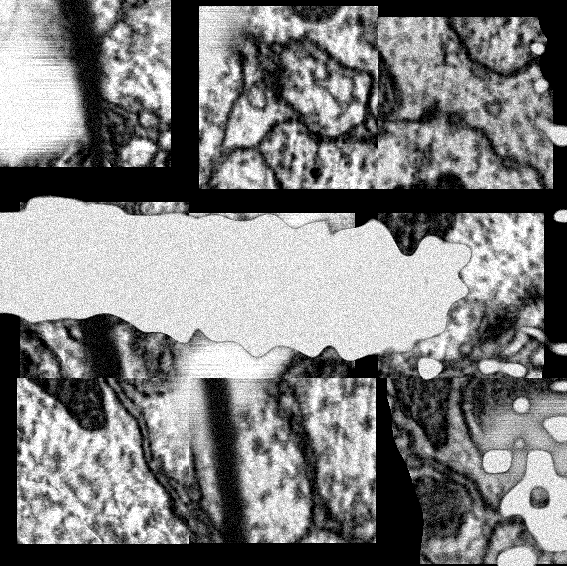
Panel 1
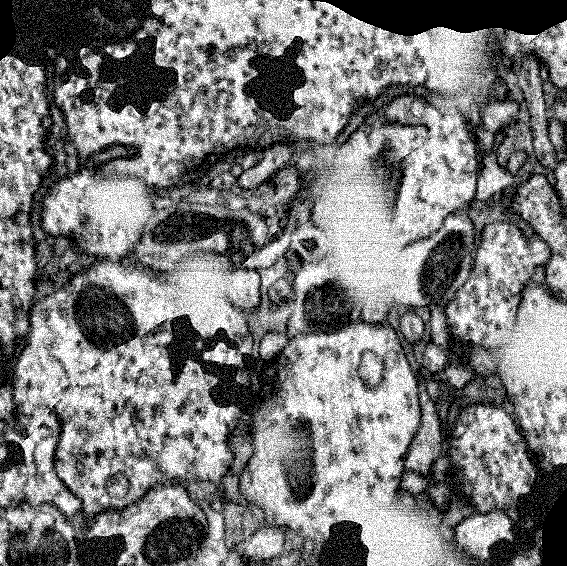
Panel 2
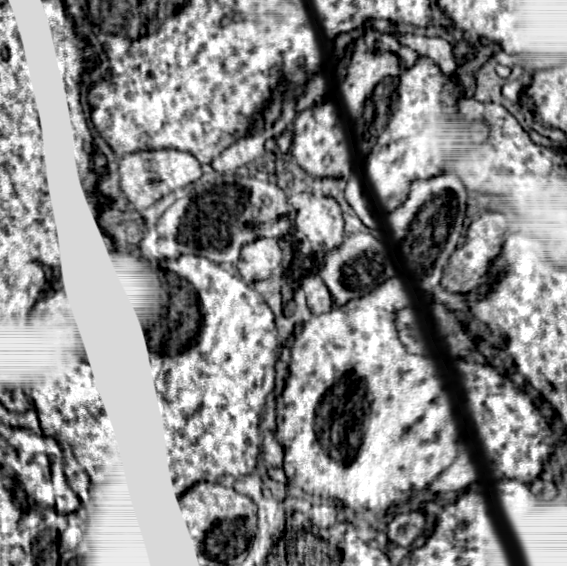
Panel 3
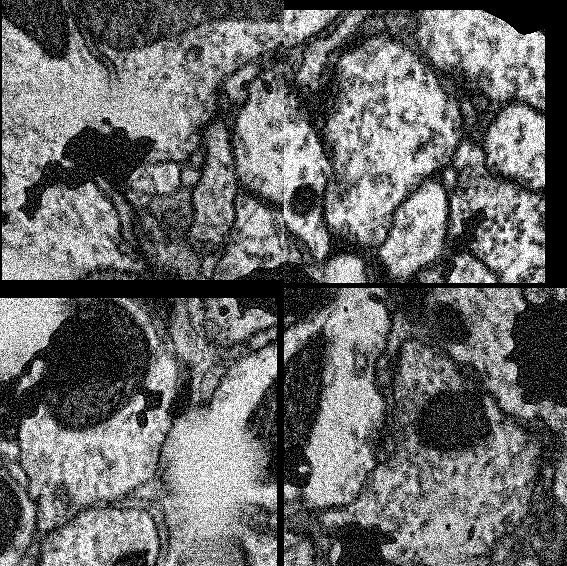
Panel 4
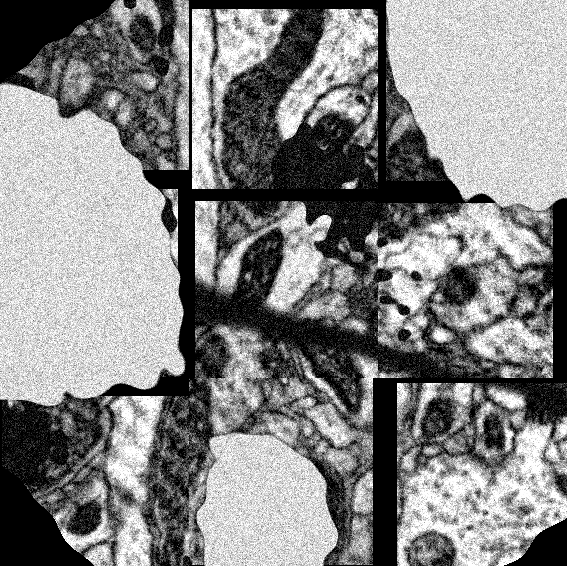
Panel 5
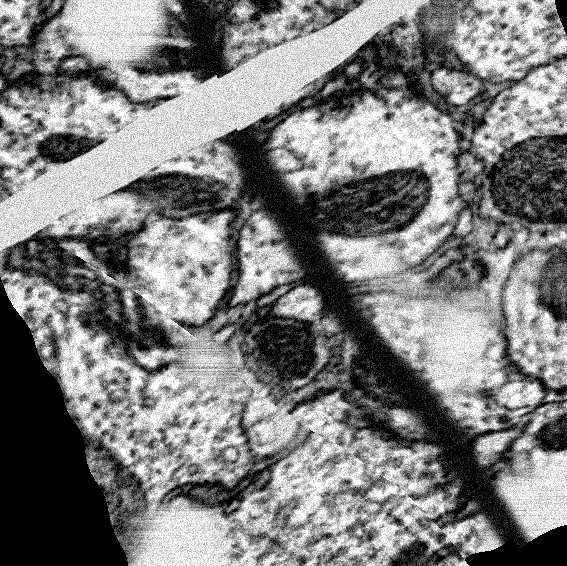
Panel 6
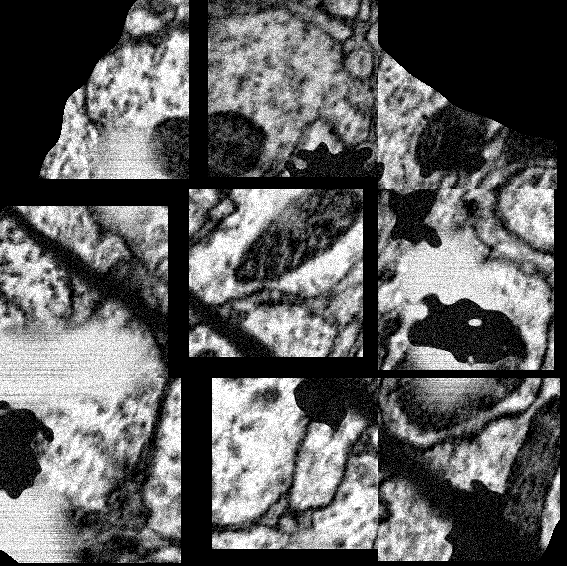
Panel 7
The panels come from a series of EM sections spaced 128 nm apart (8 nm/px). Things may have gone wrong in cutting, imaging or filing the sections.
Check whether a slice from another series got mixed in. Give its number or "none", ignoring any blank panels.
5

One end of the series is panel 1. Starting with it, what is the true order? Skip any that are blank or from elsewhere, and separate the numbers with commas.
1, 7, 4, 6, 3, 2

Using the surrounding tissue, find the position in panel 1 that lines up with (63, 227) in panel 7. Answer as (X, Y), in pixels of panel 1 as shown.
(486, 108)

